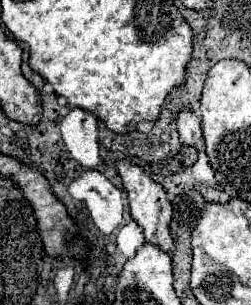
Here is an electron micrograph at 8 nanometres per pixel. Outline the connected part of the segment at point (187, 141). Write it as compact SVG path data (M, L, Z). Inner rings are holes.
M183 108L183 110L179 112L177 130L179 130L181 142L183 142L185 146L191 146L191 148L197 148L197 150L199 150L199 142L203 140L203 136L201 136L201 126L199 126L197 114L195 114L191 108Z

